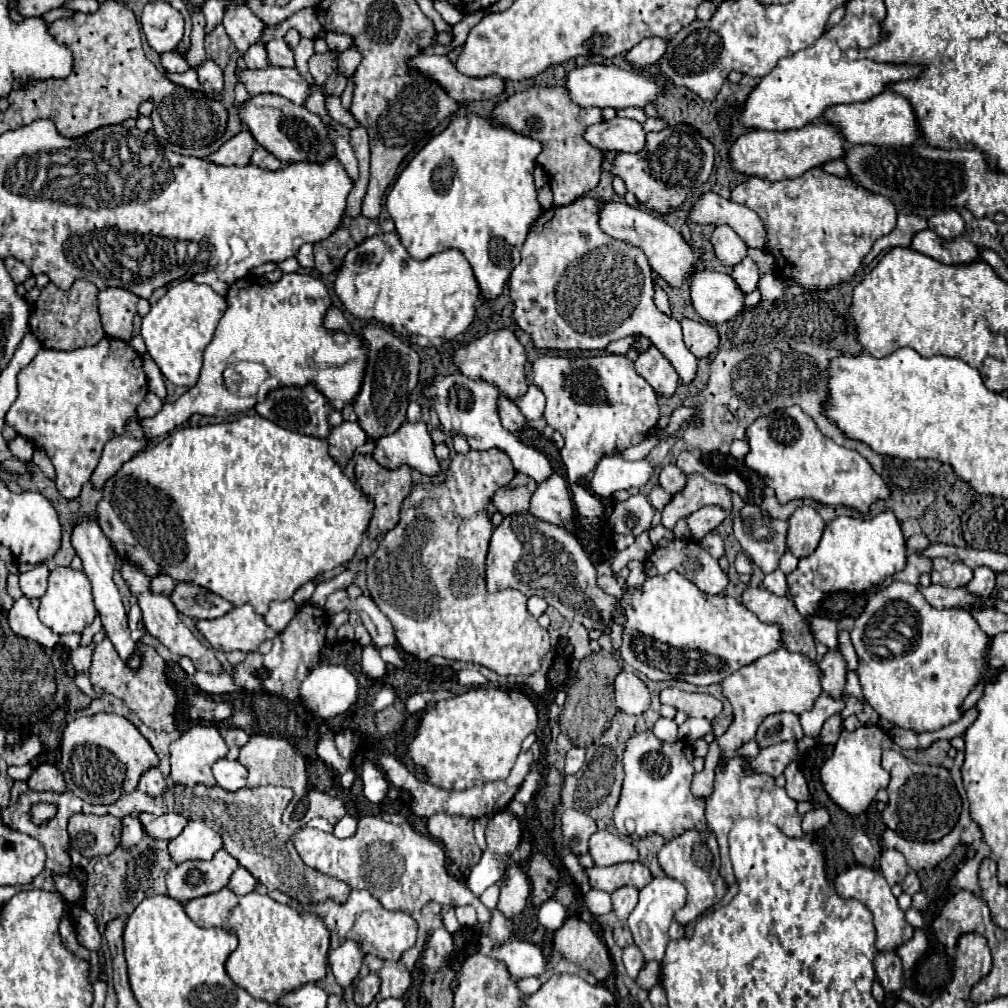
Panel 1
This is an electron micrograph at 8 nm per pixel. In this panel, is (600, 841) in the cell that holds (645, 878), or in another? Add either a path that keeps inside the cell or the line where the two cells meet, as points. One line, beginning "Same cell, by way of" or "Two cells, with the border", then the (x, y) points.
Two cells, with the border (596, 865), (600, 867), (605, 867), (612, 866), (613, 864), (620, 864), (623, 862), (639, 861)

